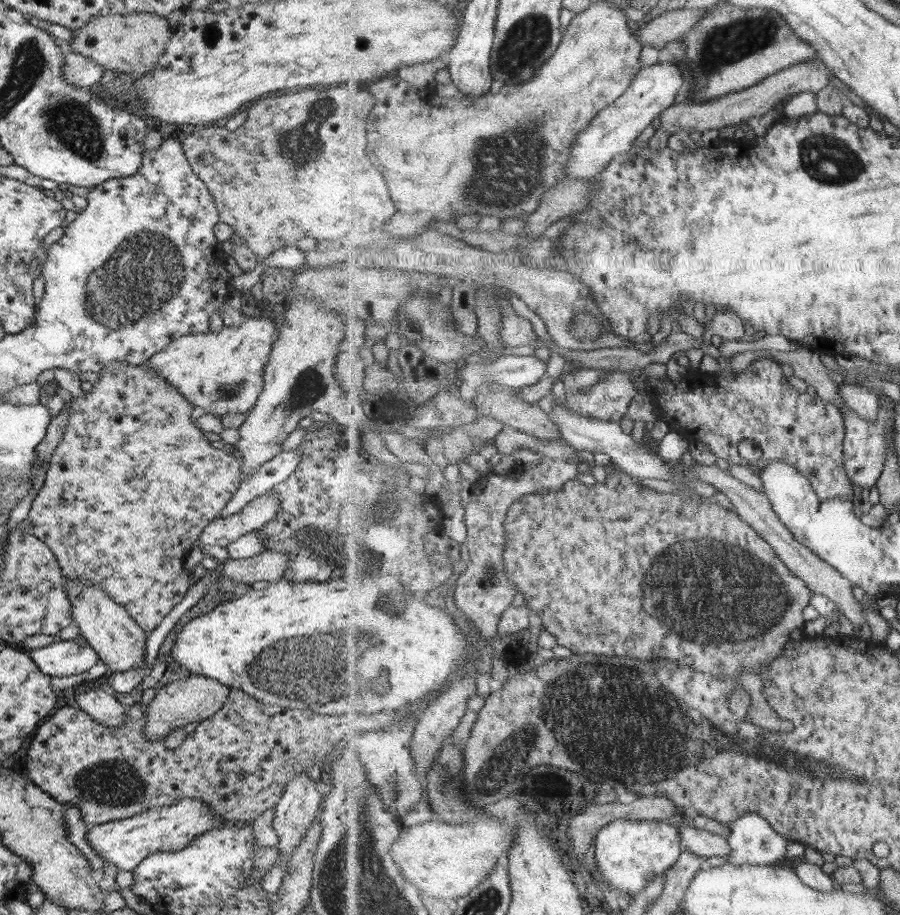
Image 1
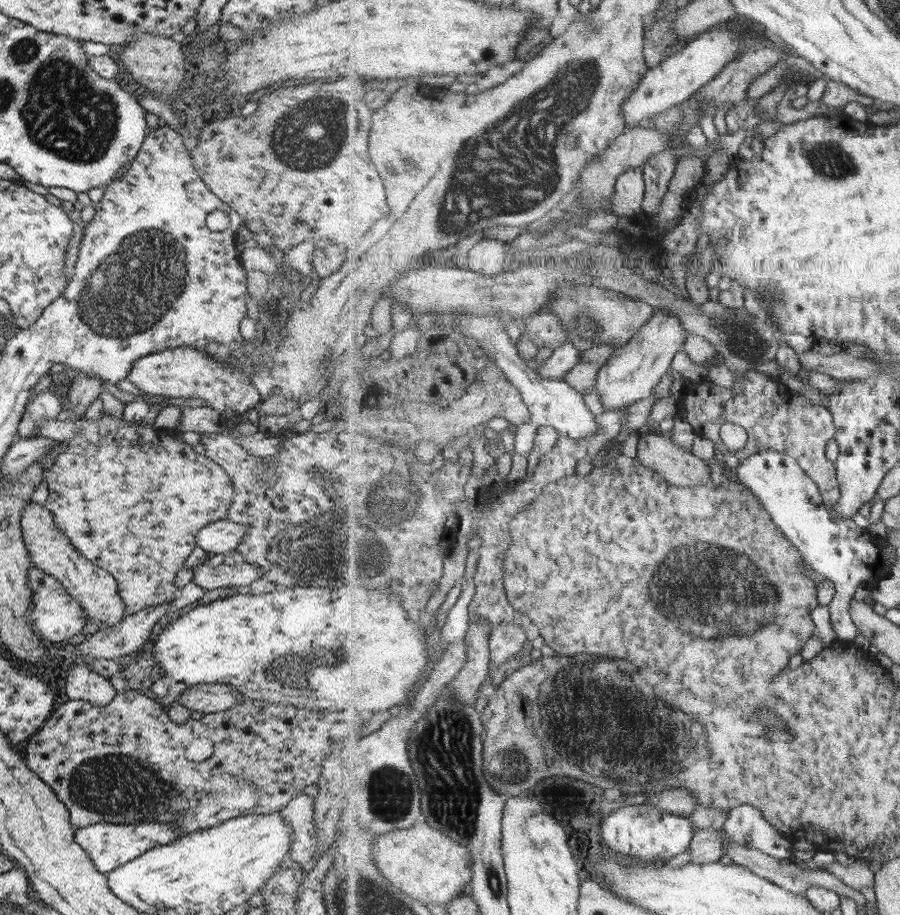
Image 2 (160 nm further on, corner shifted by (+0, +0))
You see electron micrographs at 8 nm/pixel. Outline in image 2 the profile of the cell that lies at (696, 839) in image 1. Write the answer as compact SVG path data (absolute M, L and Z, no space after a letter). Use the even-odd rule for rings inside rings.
M737 843L728 844L728 846L726 846L726 856L731 856L737 864L750 868L755 874L765 879L769 879L769 881L773 881L775 884L795 894L807 895L807 891L815 886L830 889L841 896L845 894L845 896L853 896L853 898L855 898L855 894L857 894L851 886L848 886L845 882L841 882L841 879L827 872L825 868L815 870L811 865L807 868L800 868L795 865L794 861L782 862L780 859L775 858L762 850L747 848L746 845L740 845Z

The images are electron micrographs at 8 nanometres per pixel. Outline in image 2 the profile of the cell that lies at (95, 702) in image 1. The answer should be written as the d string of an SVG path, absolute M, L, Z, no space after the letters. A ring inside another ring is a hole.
M82 662L69 667L64 679L63 692L69 700L84 700L99 707L111 702L116 693L110 682Z

